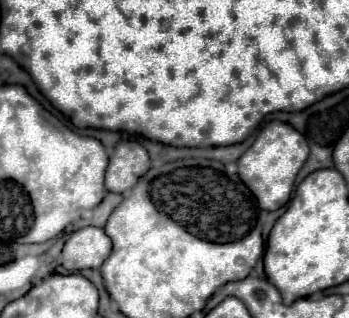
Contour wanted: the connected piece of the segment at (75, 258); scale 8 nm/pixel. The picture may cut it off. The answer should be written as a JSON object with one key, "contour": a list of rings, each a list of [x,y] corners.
{"contour":[[[80,228],[70,234],[62,250],[62,266],[70,272],[84,268],[100,268],[112,250],[112,240],[102,228]]]}

